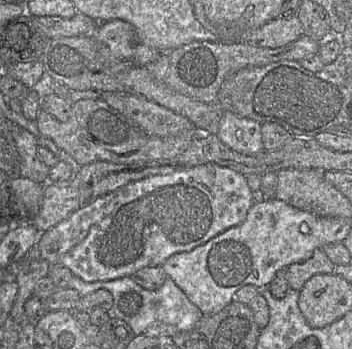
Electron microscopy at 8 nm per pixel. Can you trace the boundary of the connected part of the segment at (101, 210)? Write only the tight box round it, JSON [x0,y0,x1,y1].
[26,163,253,282]

